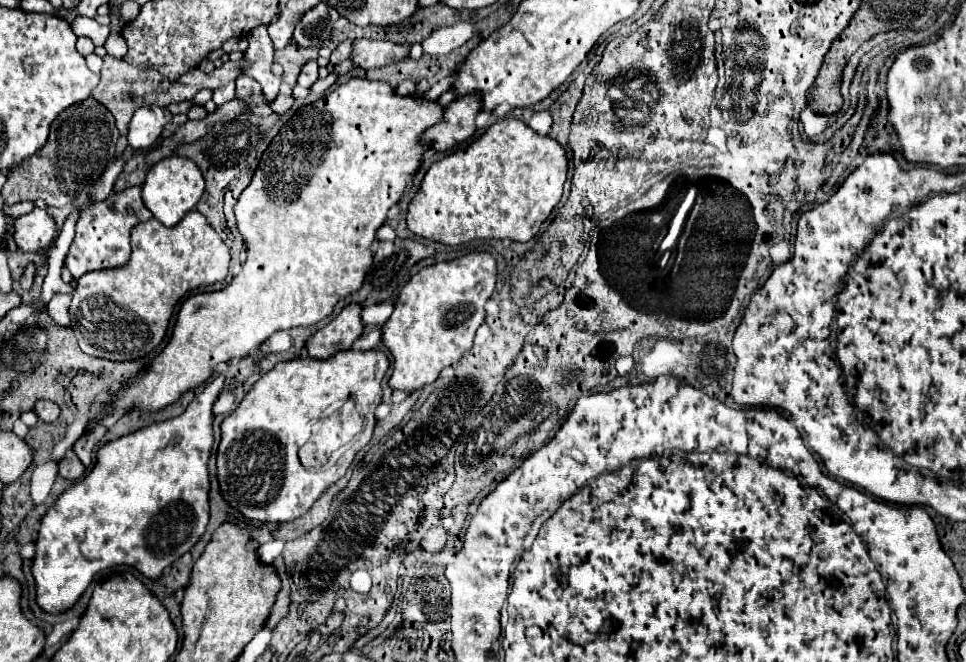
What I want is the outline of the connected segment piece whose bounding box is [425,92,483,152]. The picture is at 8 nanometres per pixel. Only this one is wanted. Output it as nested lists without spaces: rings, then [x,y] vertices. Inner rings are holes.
[[[465,94],[463,98],[455,98],[443,114],[443,122],[431,126],[425,134],[429,142],[433,142],[433,150],[445,152],[455,144],[471,138],[477,130],[475,118],[483,110],[481,94]]]

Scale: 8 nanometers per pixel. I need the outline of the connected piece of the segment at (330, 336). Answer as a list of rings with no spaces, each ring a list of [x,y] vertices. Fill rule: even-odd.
[[[357,302],[345,306],[335,320],[331,320],[325,328],[321,328],[315,336],[307,340],[309,354],[319,360],[325,360],[333,352],[349,350],[365,328],[361,320],[361,310],[363,306]]]

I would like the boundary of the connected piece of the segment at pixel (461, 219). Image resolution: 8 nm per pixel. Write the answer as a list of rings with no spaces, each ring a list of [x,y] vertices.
[[[499,120],[467,148],[461,148],[431,164],[419,192],[411,200],[407,226],[417,236],[431,238],[441,244],[465,244],[475,238],[509,238],[517,242],[529,242],[537,236],[541,224],[559,204],[565,180],[567,156],[557,140],[537,134],[523,120]]]

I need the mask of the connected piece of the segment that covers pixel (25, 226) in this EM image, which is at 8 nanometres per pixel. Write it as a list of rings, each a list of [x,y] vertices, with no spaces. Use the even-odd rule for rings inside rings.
[[[35,208],[15,220],[15,242],[23,252],[43,252],[51,244],[55,230],[55,220],[47,210]]]

